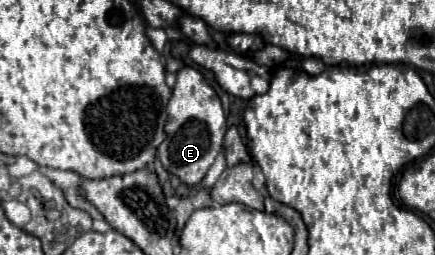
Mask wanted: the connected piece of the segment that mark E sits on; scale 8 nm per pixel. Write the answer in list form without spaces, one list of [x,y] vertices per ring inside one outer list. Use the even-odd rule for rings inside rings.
[[[183,66],[177,72],[177,84],[173,88],[167,112],[167,138],[159,146],[159,160],[163,162],[169,174],[175,174],[181,178],[181,182],[195,186],[203,180],[203,176],[207,174],[209,166],[213,164],[223,146],[227,120],[223,114],[221,100],[199,70],[195,70],[193,66]]]

